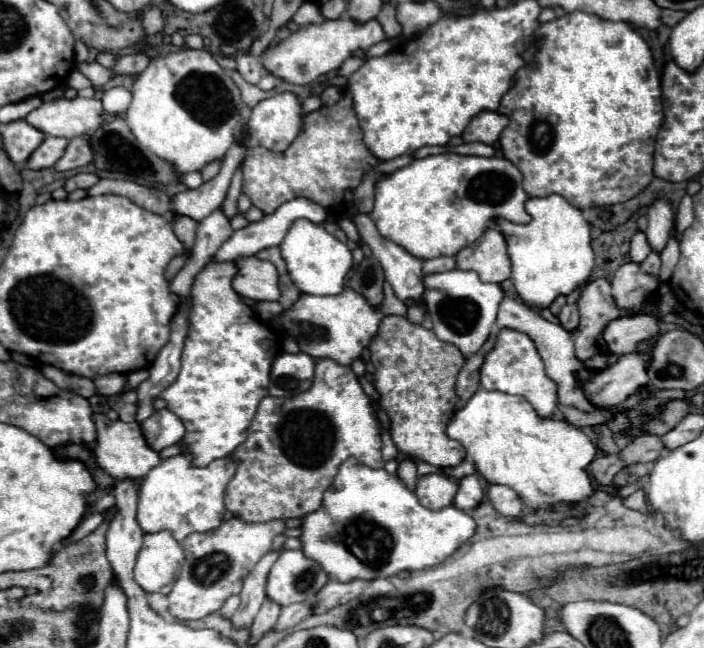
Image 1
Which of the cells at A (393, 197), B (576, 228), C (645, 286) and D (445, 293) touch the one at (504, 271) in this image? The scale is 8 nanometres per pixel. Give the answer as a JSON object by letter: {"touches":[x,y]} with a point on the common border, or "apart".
{"A":{"touches":[475,240]},"B":{"touches":[506,246]},"C":"apart","D":{"touches":[478,275]}}

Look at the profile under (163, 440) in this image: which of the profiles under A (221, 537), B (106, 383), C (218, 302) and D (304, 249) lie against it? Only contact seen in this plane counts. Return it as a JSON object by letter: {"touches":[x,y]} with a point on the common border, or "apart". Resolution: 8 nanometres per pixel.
{"A":"apart","B":"apart","C":{"touches":[180,420]},"D":"apart"}

